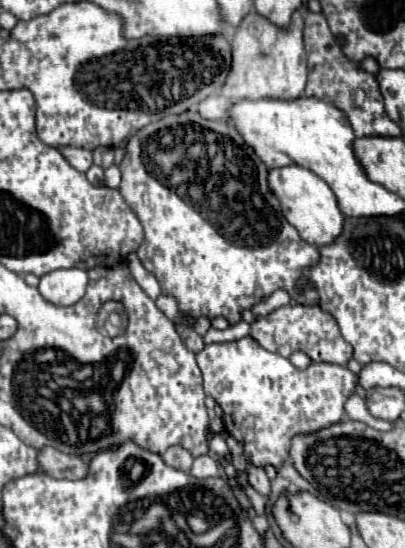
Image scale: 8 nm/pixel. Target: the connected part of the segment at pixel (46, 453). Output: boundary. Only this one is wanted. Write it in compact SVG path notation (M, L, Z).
M41 447L37 461L39 469L55 479L81 479L87 475L87 463L81 457L61 453L55 447Z

